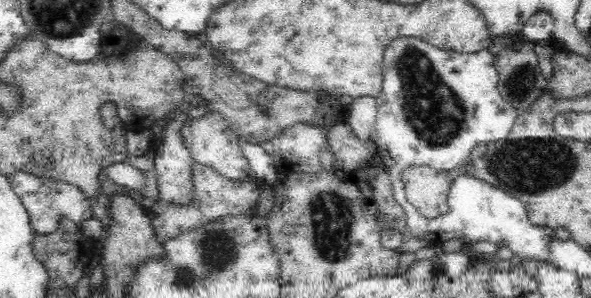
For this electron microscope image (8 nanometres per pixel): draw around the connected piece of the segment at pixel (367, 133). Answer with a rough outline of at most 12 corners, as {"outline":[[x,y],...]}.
{"outline":[[369,96],[349,107],[349,125],[358,140],[372,140],[377,106]]}

